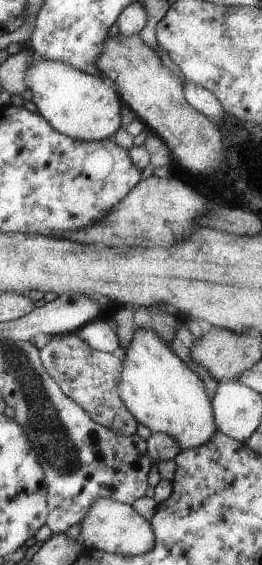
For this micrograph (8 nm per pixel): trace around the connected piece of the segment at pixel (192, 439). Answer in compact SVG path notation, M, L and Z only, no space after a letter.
M139 329L137 333L133 333L130 347L127 347L127 351L121 355L121 358L123 369L121 369L121 377L119 377L119 390L124 404L137 422L143 423L152 433L171 435L179 443L181 451L201 447L213 438L217 429L213 417L212 401L205 393L203 381L175 354L171 344L165 343L151 329Z

